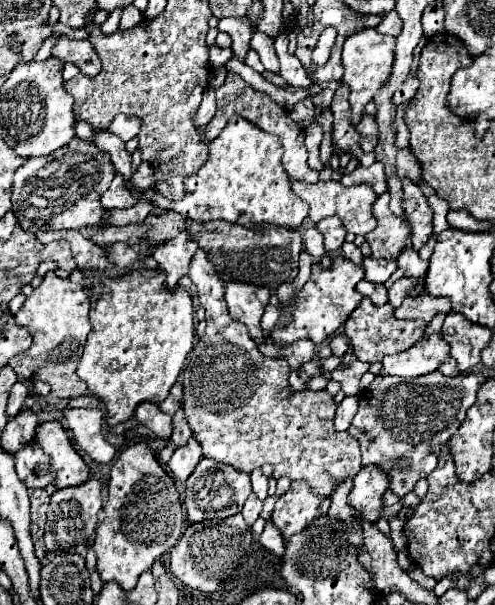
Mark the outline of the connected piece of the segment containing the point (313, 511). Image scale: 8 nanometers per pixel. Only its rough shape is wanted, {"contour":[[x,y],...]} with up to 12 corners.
{"contour":[[306,481],[276,499],[272,521],[284,539],[326,515],[328,497]]}

